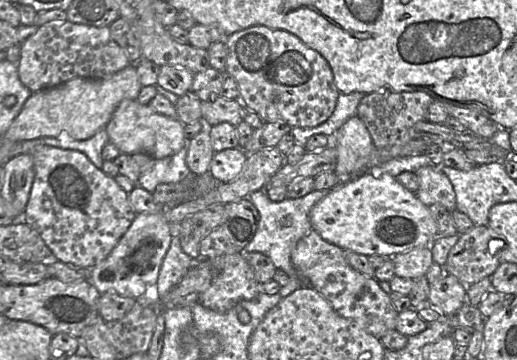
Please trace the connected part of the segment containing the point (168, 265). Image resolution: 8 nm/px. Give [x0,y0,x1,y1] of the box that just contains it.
[157,238,198,298]

